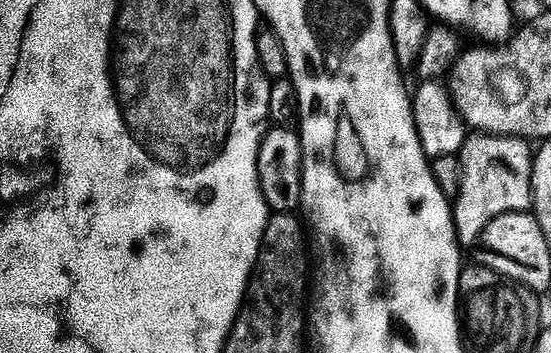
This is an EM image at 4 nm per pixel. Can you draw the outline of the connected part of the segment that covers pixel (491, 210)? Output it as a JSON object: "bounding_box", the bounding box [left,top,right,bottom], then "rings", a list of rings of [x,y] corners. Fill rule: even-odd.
{"bounding_box":[454,134,534,245],"rings":[[[476,134],[465,139],[458,155],[464,167],[462,190],[454,200],[456,238],[461,245],[472,244],[496,218],[507,212],[528,212],[532,203],[534,152],[529,141],[515,136]]]}

